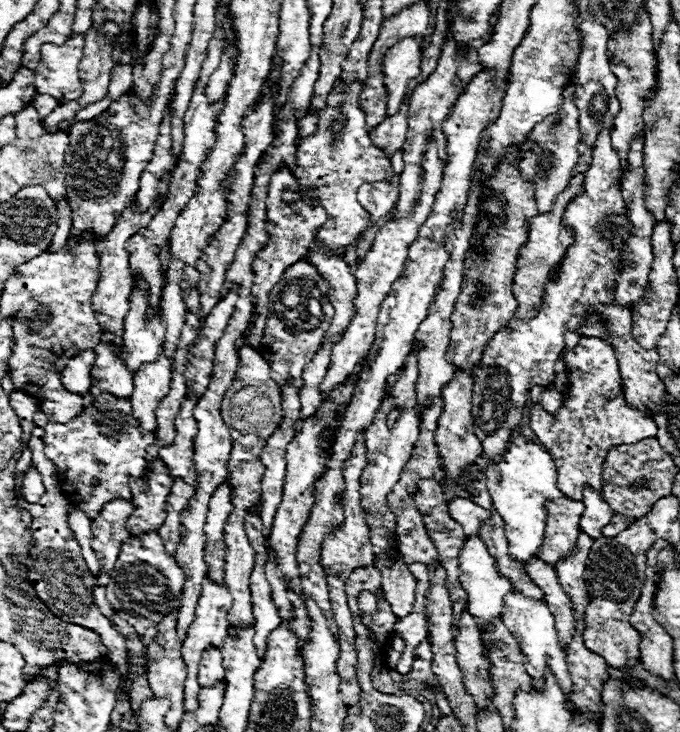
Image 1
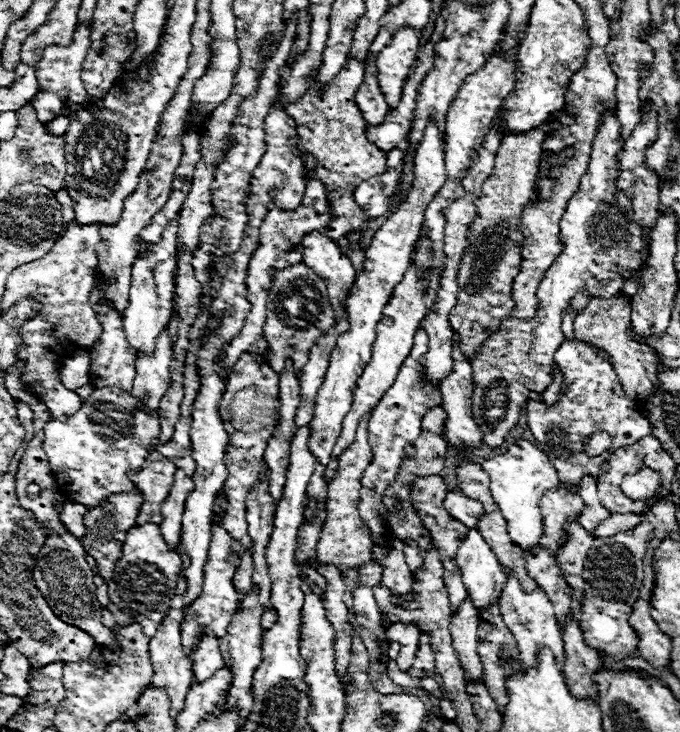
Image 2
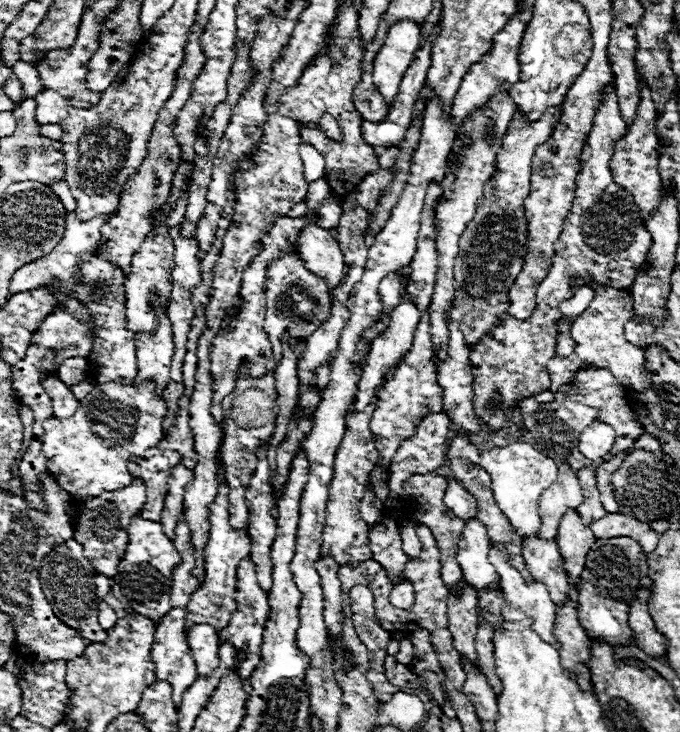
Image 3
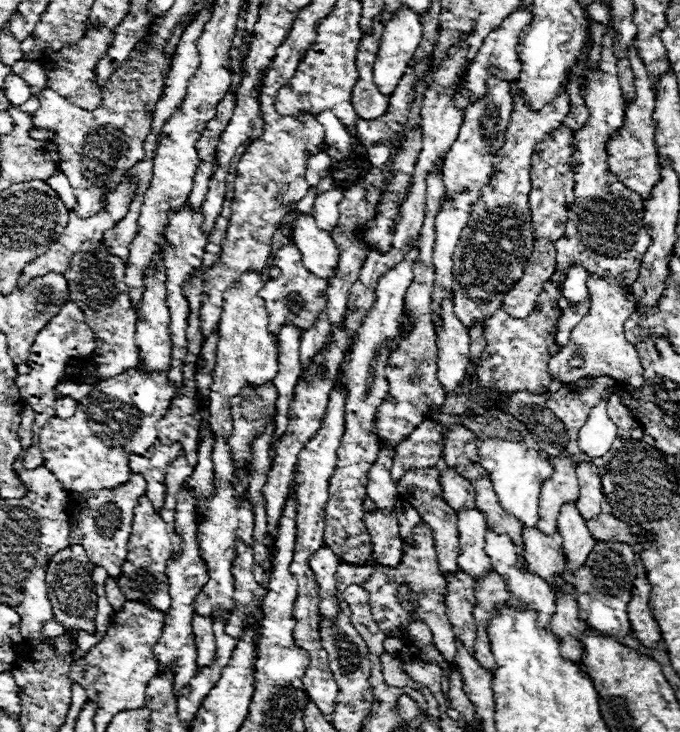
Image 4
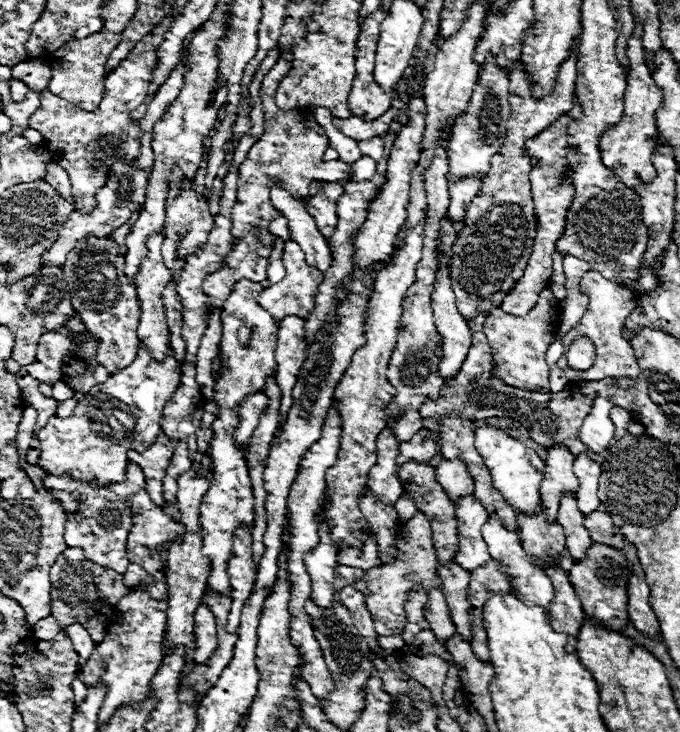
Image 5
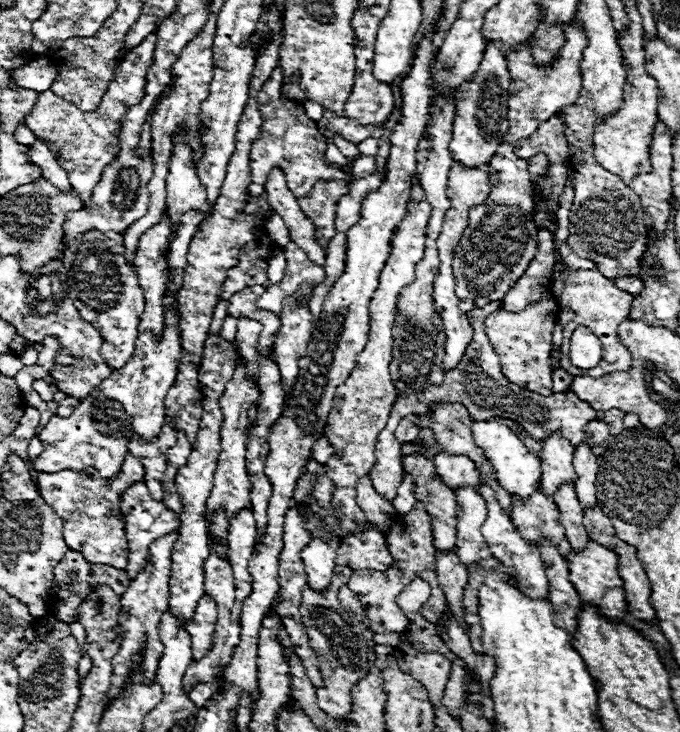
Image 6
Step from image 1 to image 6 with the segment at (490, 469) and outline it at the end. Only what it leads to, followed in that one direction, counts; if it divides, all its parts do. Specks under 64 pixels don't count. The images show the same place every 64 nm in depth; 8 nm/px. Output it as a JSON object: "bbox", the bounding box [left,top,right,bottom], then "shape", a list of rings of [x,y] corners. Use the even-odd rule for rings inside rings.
{"bbox":[472,420,540,496],"shape":[[[472,420],[472,432],[476,436],[476,444],[480,444],[480,448],[484,448],[484,454],[488,456],[492,468],[496,470],[496,478],[500,482],[502,488],[508,490],[508,494],[518,494],[522,496],[530,496],[536,488],[536,484],[540,482],[540,458],[536,458],[532,452],[528,452],[528,448],[524,446],[524,442],[506,426],[500,424],[498,420]]]}

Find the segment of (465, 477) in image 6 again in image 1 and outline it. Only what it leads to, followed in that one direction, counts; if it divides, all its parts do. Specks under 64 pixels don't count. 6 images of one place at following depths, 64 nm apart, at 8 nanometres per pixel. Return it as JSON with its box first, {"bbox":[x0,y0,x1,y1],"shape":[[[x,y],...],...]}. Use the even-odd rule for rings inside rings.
{"bbox":[448,496,490,536],"shape":[[[454,496],[448,502],[448,512],[454,520],[458,520],[458,524],[462,524],[466,536],[478,534],[480,526],[490,518],[490,510],[474,504],[472,500],[460,498],[460,496]]]}

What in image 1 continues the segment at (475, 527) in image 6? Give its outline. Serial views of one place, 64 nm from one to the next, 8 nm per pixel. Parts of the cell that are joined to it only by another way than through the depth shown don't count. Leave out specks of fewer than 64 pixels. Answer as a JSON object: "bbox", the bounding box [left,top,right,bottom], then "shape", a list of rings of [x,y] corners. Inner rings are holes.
{"bbox":[458,536,510,628],"shape":[[[468,536],[468,540],[464,542],[464,546],[460,548],[458,568],[460,568],[462,588],[468,592],[468,612],[474,616],[478,628],[484,628],[494,618],[500,618],[502,616],[504,596],[506,596],[506,592],[510,588],[510,580],[498,574],[496,560],[488,554],[486,544],[478,536]]]}

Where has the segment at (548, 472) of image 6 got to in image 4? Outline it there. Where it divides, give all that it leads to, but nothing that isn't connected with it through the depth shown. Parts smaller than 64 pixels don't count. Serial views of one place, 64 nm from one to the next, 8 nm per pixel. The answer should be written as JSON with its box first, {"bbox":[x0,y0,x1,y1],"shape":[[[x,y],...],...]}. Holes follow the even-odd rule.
{"bbox":[538,456,580,534],"shape":[[[554,456],[550,458],[554,466],[554,474],[550,480],[542,484],[540,494],[540,522],[538,528],[544,534],[550,534],[556,530],[556,518],[560,514],[560,508],[564,502],[576,502],[580,496],[578,490],[578,478],[574,472],[574,462],[570,456]]]}

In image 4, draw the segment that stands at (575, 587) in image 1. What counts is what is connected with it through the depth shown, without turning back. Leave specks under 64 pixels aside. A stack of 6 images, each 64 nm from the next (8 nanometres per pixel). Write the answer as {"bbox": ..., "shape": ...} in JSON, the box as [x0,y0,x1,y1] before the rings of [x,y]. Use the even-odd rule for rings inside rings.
{"bbox":[558,504,596,570],"shape":[[[564,504],[564,508],[560,508],[558,530],[564,538],[564,556],[568,560],[570,570],[580,568],[586,562],[596,540],[586,528],[586,522],[580,516],[576,504]]]}

